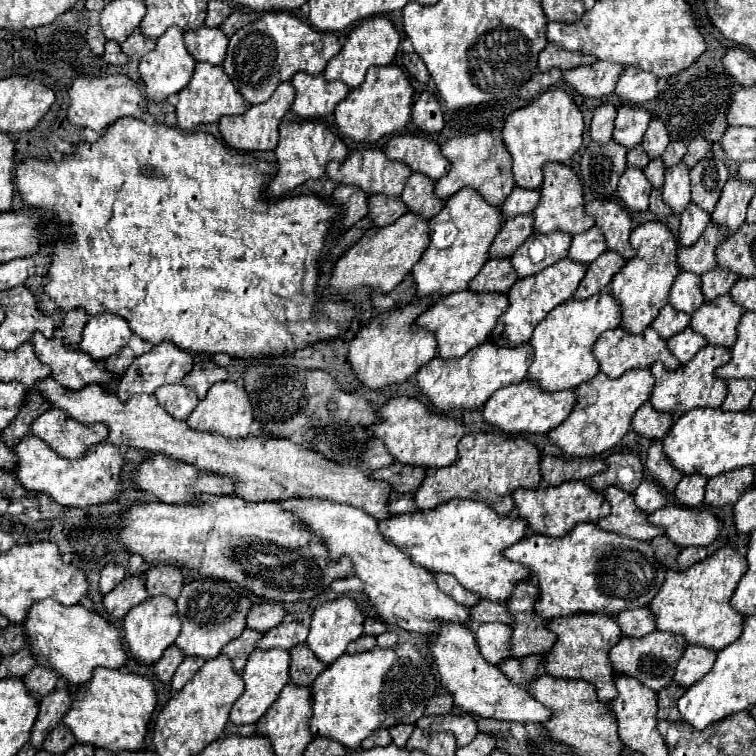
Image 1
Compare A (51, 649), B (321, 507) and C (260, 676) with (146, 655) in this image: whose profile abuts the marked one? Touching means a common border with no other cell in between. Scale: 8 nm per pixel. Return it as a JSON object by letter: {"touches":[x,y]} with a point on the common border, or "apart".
{"A":{"touches":[124,645]},"B":"apart","C":"apart"}

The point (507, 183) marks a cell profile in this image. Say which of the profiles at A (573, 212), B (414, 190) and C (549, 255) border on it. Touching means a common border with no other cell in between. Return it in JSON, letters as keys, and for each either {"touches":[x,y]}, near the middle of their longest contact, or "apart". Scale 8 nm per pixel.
{"A":"apart","B":{"touches":[437,194]},"C":"apart"}

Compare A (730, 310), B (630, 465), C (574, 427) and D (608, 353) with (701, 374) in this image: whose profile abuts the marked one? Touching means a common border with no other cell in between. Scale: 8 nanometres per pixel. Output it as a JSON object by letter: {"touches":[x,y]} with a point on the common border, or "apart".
{"A":{"touches":[719,345]},"B":"apart","C":{"touches":[653,384]},"D":{"touches":[665,366]}}

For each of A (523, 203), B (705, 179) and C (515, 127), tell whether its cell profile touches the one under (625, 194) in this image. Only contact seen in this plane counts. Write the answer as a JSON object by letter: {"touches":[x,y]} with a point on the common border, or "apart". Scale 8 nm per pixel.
{"A":"apart","B":"apart","C":"apart"}

